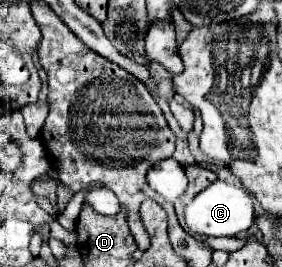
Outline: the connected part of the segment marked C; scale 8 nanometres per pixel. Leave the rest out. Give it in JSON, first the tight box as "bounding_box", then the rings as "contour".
{"bounding_box":[185,180,255,236],"contour":[[[215,180],[185,206],[185,224],[193,236],[235,236],[255,222],[255,198],[245,188]]]}

